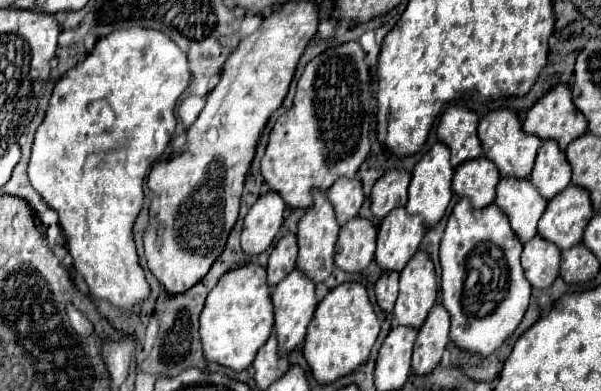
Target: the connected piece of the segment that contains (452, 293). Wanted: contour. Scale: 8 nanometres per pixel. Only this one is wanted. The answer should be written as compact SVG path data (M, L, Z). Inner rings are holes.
M461 198L455 204L447 220L447 228L439 246L439 256L443 270L441 304L451 316L449 340L459 350L471 352L479 358L487 358L501 348L501 344L515 332L515 328L523 320L531 298L531 284L523 276L523 268L519 262L521 250L523 244L513 234L509 220L495 204L487 206L485 210L475 210L467 198ZM483 242L497 246L503 252L507 266L501 268L501 278L497 282L479 282L479 286L475 288L465 288L465 280L469 274L469 256Z

